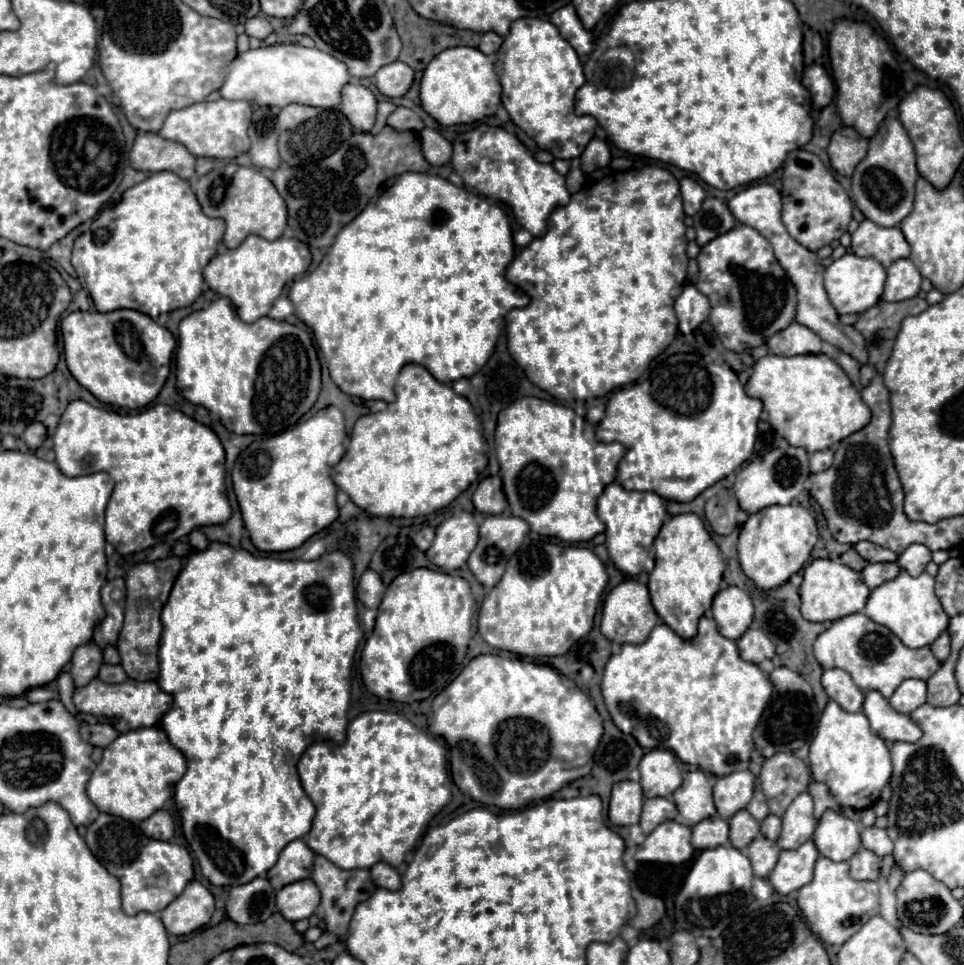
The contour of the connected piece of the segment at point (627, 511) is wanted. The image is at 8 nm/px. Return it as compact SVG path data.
M612 482L604 488L598 498L598 516L606 524L606 548L614 566L628 574L638 576L640 572L652 572L654 558L650 554L652 542L662 528L666 518L666 504L658 494L652 492L630 492L624 490L618 482Z

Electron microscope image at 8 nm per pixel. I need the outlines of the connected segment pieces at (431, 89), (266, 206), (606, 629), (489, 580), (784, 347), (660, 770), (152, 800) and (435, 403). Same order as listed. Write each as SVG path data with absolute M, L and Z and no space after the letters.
M458 46L440 52L424 70L420 82L422 108L442 126L474 124L496 114L500 106L500 82L494 70L492 56L482 54L478 48Z
M222 164L208 172L206 176L200 176L194 186L196 198L202 206L202 212L210 218L222 218L226 222L224 232L224 246L234 250L244 242L248 234L260 234L262 238L276 240L282 236L288 220L286 202L280 198L274 184L256 168L246 168L238 164Z
M626 580L626 582L620 582L616 588L612 588L610 594L606 596L604 608L602 608L600 630L608 640L618 642L618 644L624 644L624 642L640 644L648 640L648 634L652 632L656 624L658 624L658 614L650 602L648 588L644 584Z
M488 516L482 526L480 526L480 540L476 544L476 550L472 550L470 558L468 558L468 566L472 570L472 574L476 576L476 580L484 586L484 588L492 588L504 574L504 568L508 564L508 558L520 548L524 536L528 534L529 526L516 516Z
M792 322L788 328L776 332L772 338L768 338L766 344L770 348L770 354L778 354L778 356L822 352L822 338L798 322Z
M656 748L644 754L640 760L640 784L644 788L646 798L656 798L656 796L672 796L676 788L680 788L682 782L682 770L679 768L679 761L664 748Z
M136 728L120 734L104 748L102 760L88 780L86 794L100 812L142 822L172 798L174 784L184 776L184 770L184 756L168 742L162 728Z
M406 364L396 382L396 400L386 410L366 414L354 424L350 446L344 458L332 468L334 484L344 490L350 500L372 516L414 518L432 514L448 506L484 472L488 456L484 454L482 424L470 402L456 394L452 386L438 382L424 366Z

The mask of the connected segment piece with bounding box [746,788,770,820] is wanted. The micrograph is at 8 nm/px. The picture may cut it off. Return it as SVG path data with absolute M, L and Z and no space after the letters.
M760 788L754 792L754 798L752 798L752 802L746 806L746 810L748 810L756 820L764 820L764 818L770 814L768 804L766 804L766 798L764 798L764 794L762 794Z

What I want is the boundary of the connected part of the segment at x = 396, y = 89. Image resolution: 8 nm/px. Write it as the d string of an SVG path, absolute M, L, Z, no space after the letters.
M392 62L388 66L382 66L374 78L376 78L376 88L384 96L402 98L414 82L414 70L404 62Z

